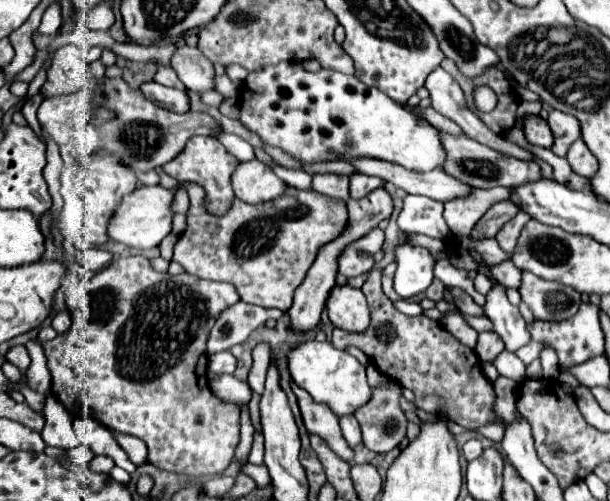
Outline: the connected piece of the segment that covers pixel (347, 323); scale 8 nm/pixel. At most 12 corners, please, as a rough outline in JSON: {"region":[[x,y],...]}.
{"region":[[334,286],[326,300],[336,328],[362,332],[370,310],[360,288]]}

